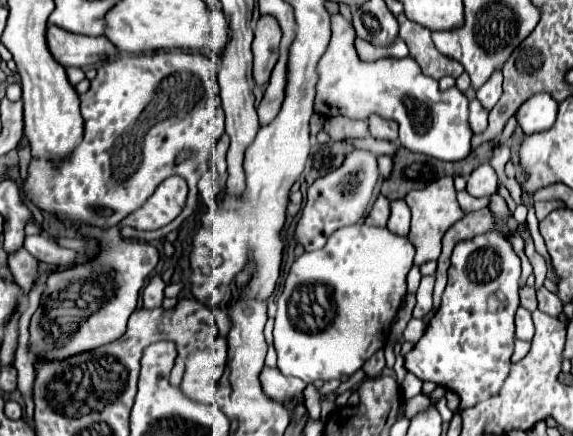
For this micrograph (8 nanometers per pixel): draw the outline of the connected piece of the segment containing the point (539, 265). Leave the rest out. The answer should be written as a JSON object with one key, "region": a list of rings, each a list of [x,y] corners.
{"region":[[[519,229],[519,231],[521,231],[521,235],[523,235],[523,239],[525,239],[525,253],[527,253],[527,257],[529,257],[531,265],[533,265],[533,273],[535,273],[535,289],[541,289],[541,287],[543,287],[543,281],[545,281],[545,277],[547,277],[547,263],[545,263],[545,259],[535,251],[529,233],[523,231],[523,229]]]}

